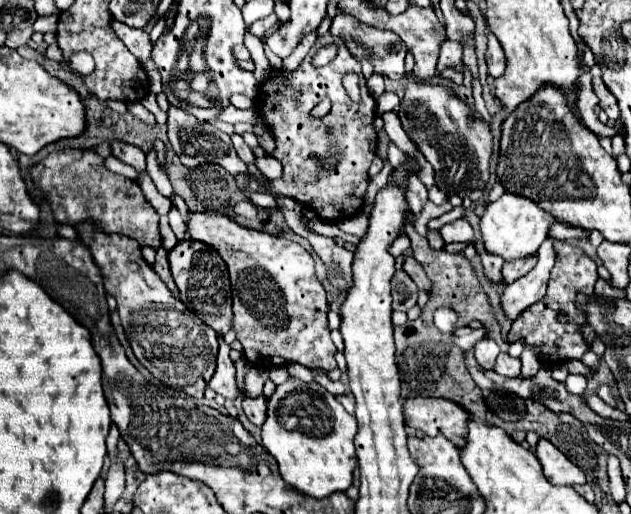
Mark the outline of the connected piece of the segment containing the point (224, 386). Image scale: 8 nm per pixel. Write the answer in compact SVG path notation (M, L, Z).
M219 336L219 356L217 356L217 370L209 382L209 386L225 396L225 398L237 398L241 396L239 388L237 388L237 380L235 380L235 364L229 358L229 346L223 342L223 338Z

